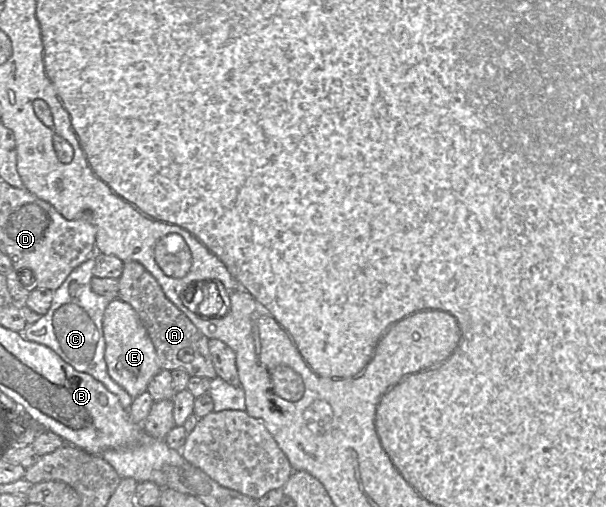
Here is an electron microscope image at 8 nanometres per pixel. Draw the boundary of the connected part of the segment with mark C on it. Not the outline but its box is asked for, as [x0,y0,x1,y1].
[22,256,133,409]

